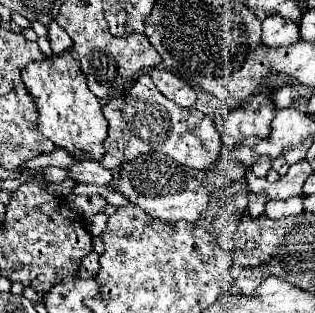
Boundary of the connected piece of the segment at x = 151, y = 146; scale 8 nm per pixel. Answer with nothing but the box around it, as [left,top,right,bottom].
[102,74,222,170]

